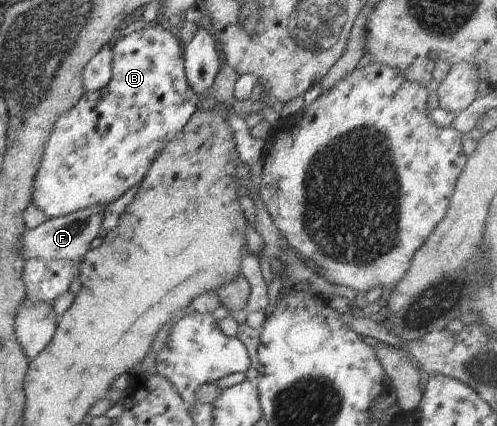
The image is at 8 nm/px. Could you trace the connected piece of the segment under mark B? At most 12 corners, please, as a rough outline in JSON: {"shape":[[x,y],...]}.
{"shape":[[161,25],[62,113],[31,190],[46,219],[117,201],[198,110]]}

